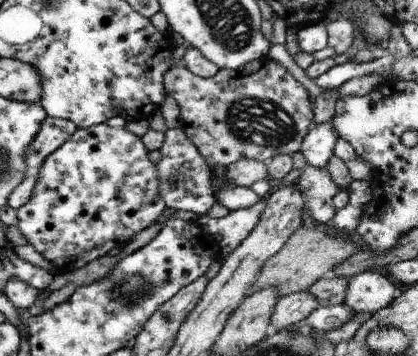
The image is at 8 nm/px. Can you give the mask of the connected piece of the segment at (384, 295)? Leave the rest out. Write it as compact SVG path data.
M376 270L364 271L349 277L344 304L348 305L355 314L371 316L386 308L395 299L396 287L390 277Z

